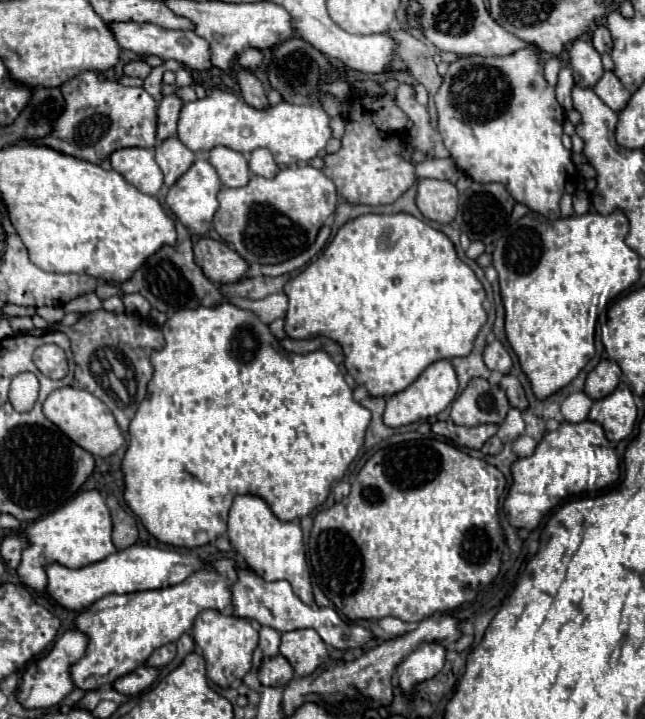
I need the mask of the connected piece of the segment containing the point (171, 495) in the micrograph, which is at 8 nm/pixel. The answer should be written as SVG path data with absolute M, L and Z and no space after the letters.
M221 302L215 308L199 306L197 310L177 310L165 324L165 346L151 354L151 364L155 368L153 378L147 386L147 398L141 402L135 418L129 424L129 448L123 458L123 474L125 474L125 500L129 508L141 518L143 526L163 544L179 546L179 548L197 548L213 542L223 532L227 532L227 512L231 502L239 494L255 494L261 496L273 510L273 514L283 520L299 520L311 514L317 506L321 506L329 488L335 480L343 478L349 464L357 456L359 448L365 440L365 430L371 420L371 412L353 400L353 390L345 382L341 370L331 360L325 350L317 350L311 354L291 354L281 342L271 334L269 326L259 320L259 316L251 310L243 310L231 302Z

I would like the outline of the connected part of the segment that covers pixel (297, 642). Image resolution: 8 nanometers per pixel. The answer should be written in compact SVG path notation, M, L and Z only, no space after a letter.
M293 630L281 636L281 654L291 662L297 676L309 676L327 658L327 646L315 630Z

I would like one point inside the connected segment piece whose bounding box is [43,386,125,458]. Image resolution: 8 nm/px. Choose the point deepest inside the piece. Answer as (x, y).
(85, 419)

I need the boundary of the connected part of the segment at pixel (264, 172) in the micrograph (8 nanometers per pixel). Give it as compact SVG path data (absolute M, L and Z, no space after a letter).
M257 148L251 152L249 156L249 170L257 176L263 176L263 178L273 178L279 170L279 166L275 164L273 156L269 150L265 148Z

